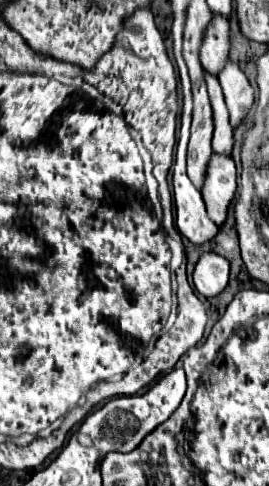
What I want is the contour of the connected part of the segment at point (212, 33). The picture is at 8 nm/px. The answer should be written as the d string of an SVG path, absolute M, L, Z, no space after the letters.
M214 16L206 30L204 44L200 48L200 60L206 72L218 76L228 58L230 58L230 26L226 18Z

